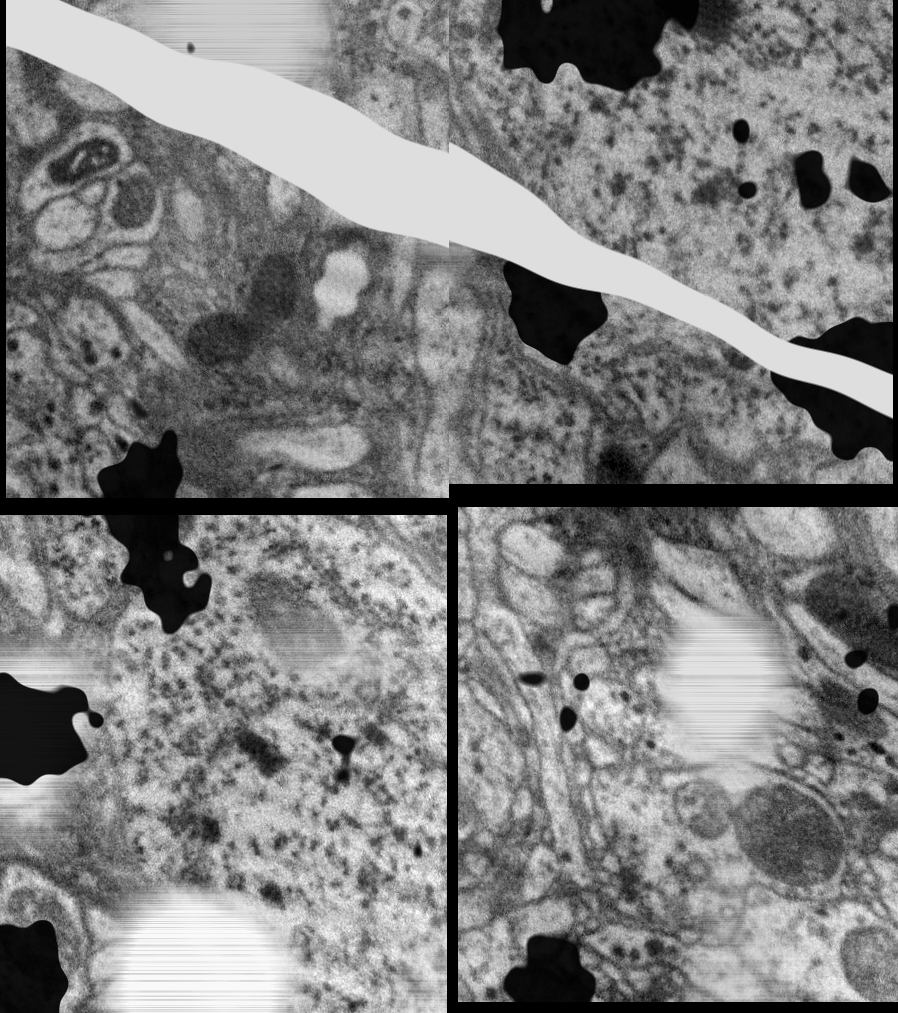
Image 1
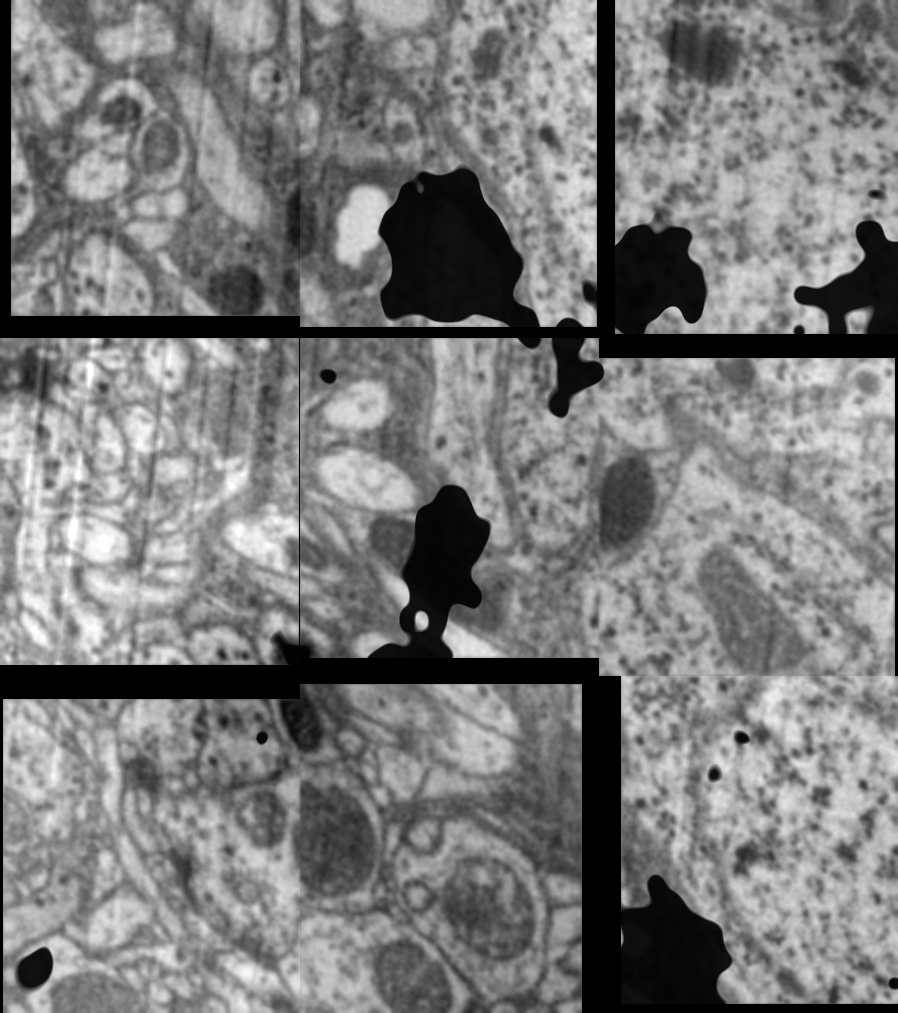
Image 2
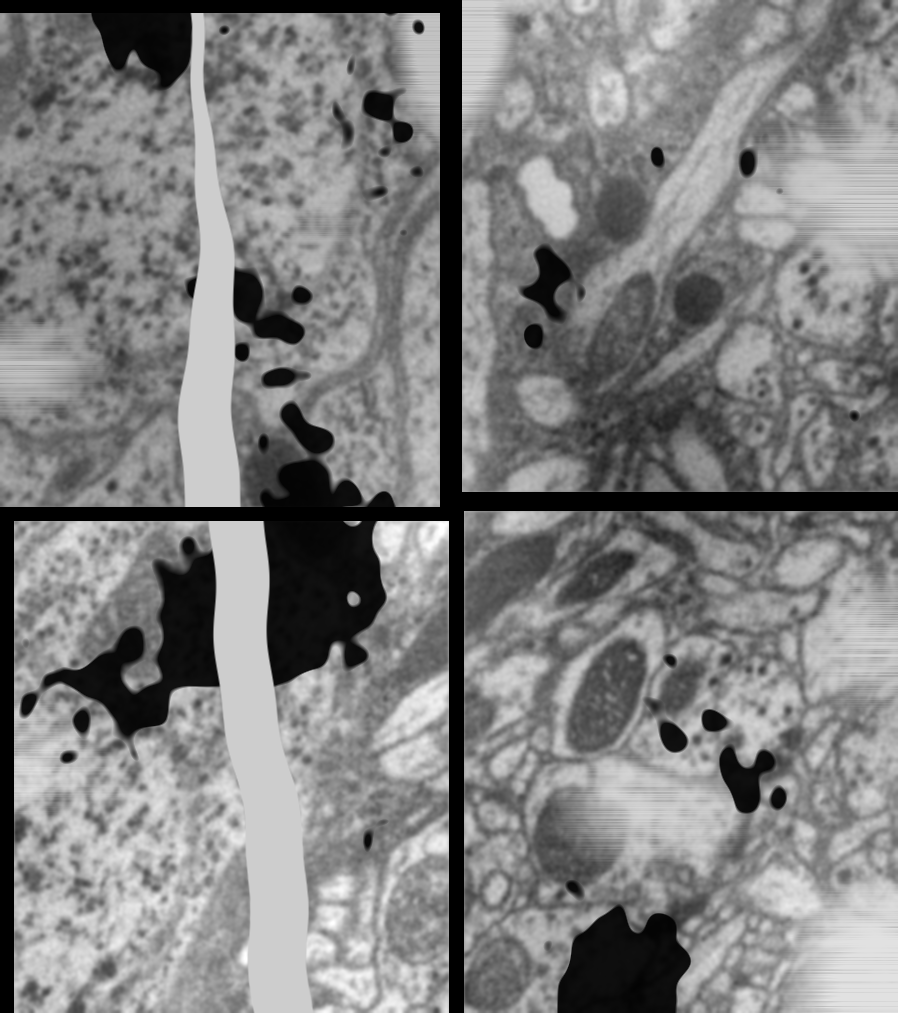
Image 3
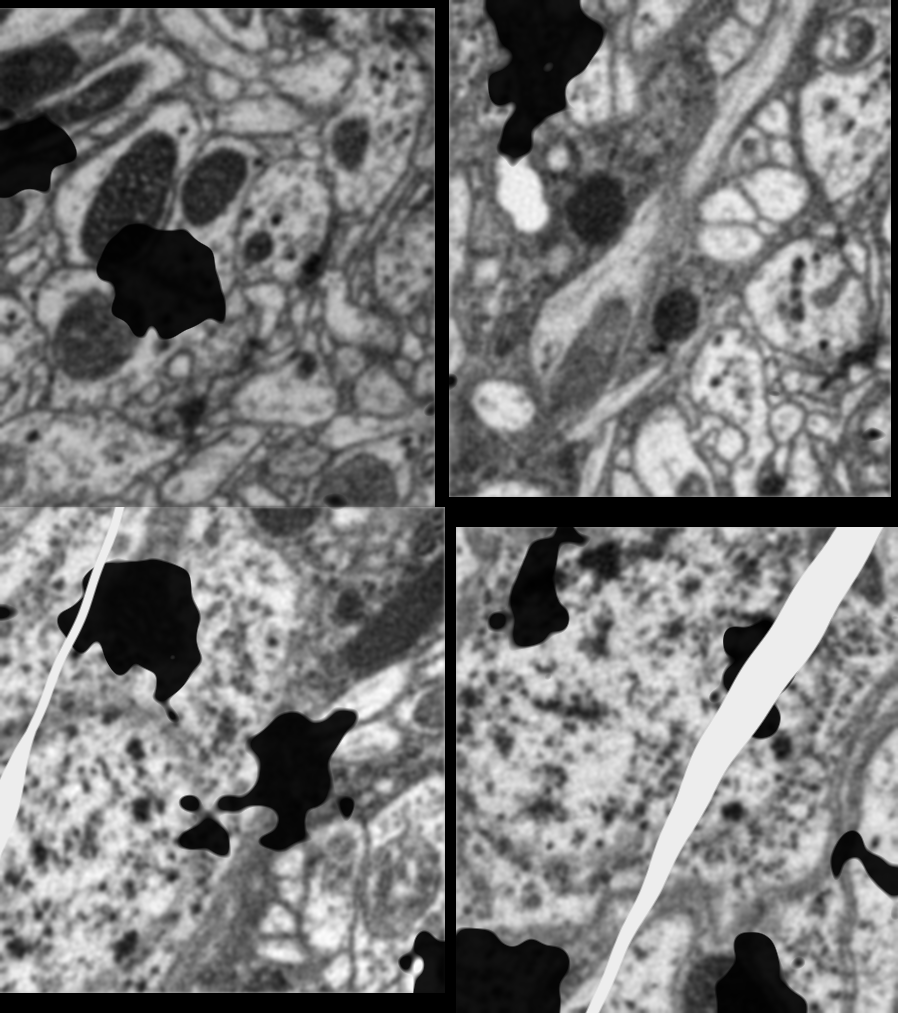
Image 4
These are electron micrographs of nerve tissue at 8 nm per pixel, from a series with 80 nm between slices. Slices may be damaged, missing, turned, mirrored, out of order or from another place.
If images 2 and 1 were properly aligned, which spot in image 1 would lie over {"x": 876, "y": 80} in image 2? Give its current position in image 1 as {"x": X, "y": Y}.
{"x": 865, "y": 36}

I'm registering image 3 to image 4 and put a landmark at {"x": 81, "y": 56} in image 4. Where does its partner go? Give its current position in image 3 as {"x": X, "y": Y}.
{"x": 554, "y": 548}

